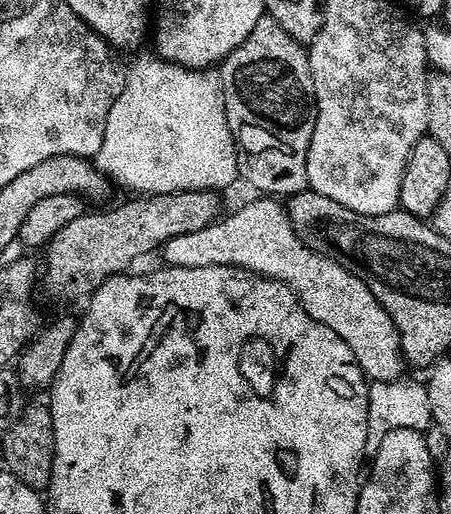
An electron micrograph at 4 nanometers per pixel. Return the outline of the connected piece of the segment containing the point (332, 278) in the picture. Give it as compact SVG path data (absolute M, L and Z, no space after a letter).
M254 198L258 199L244 204L227 219L219 218L196 233L184 233L163 243L160 248L161 262L167 267L240 267L243 271L253 271L255 275L279 279L286 287L294 290L295 297L312 318L320 321L320 325L328 325L328 329L332 329L332 333L336 333L336 337L340 337L348 345L348 349L352 349L354 360L358 362L358 368L367 380L397 380L403 374L402 367L404 368L398 330L392 317L388 317L388 313L380 305L380 301L372 297L368 285L364 285L360 277L348 273L348 269L336 265L336 261L304 245L304 241L299 239L289 217L286 216L285 206L277 198Z

